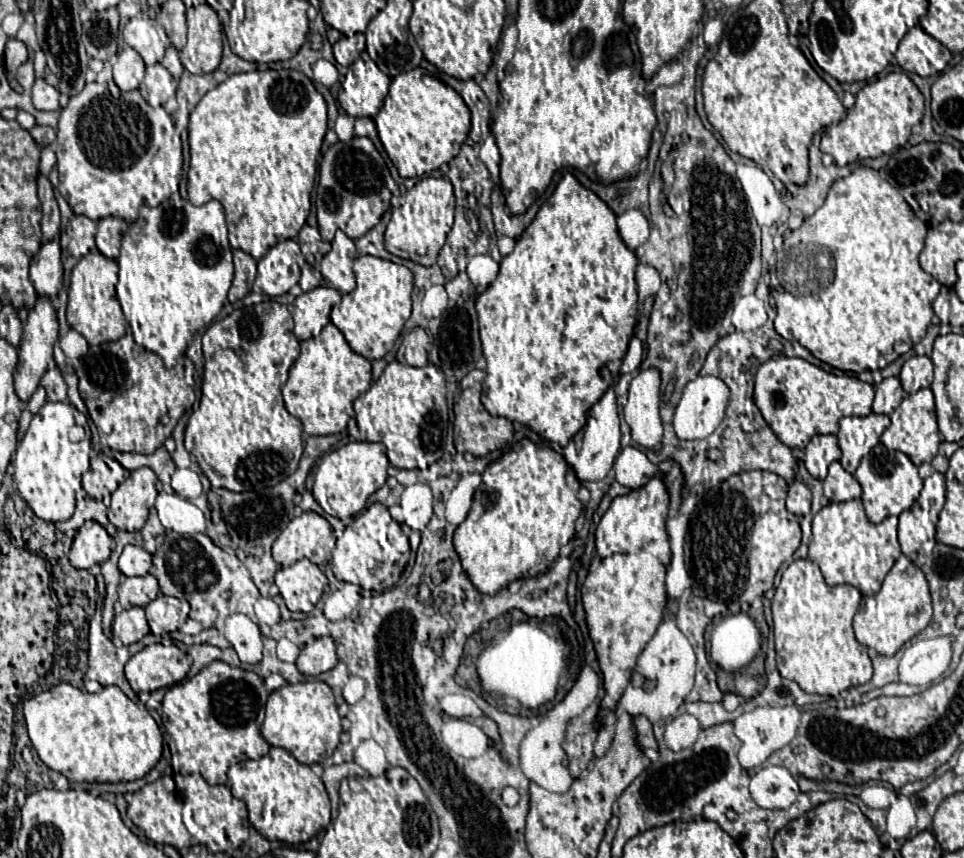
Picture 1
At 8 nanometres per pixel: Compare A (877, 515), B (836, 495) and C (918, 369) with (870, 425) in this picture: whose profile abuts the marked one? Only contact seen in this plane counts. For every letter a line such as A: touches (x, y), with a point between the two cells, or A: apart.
A: touches (865, 456)
B: touches (845, 469)
C: apart

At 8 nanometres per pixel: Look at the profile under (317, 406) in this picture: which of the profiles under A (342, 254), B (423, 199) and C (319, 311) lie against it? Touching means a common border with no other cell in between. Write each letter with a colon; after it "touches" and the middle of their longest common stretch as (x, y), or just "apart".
A: apart
B: apart
C: touches (315, 336)

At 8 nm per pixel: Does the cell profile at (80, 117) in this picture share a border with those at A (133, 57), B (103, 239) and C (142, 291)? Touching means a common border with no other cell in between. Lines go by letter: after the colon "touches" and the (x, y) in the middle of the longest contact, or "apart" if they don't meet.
A: touches (122, 89)
B: touches (115, 217)
C: touches (148, 206)

